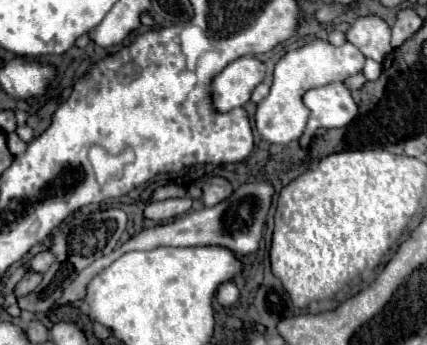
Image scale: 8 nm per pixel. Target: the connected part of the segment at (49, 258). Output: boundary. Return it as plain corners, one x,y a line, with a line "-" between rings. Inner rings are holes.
50,250
40,252
40,254
36,254
36,256
32,256
32,258
28,260
28,272
38,272
38,274
44,274
44,272
48,270
50,262
54,262
54,256
50,254

